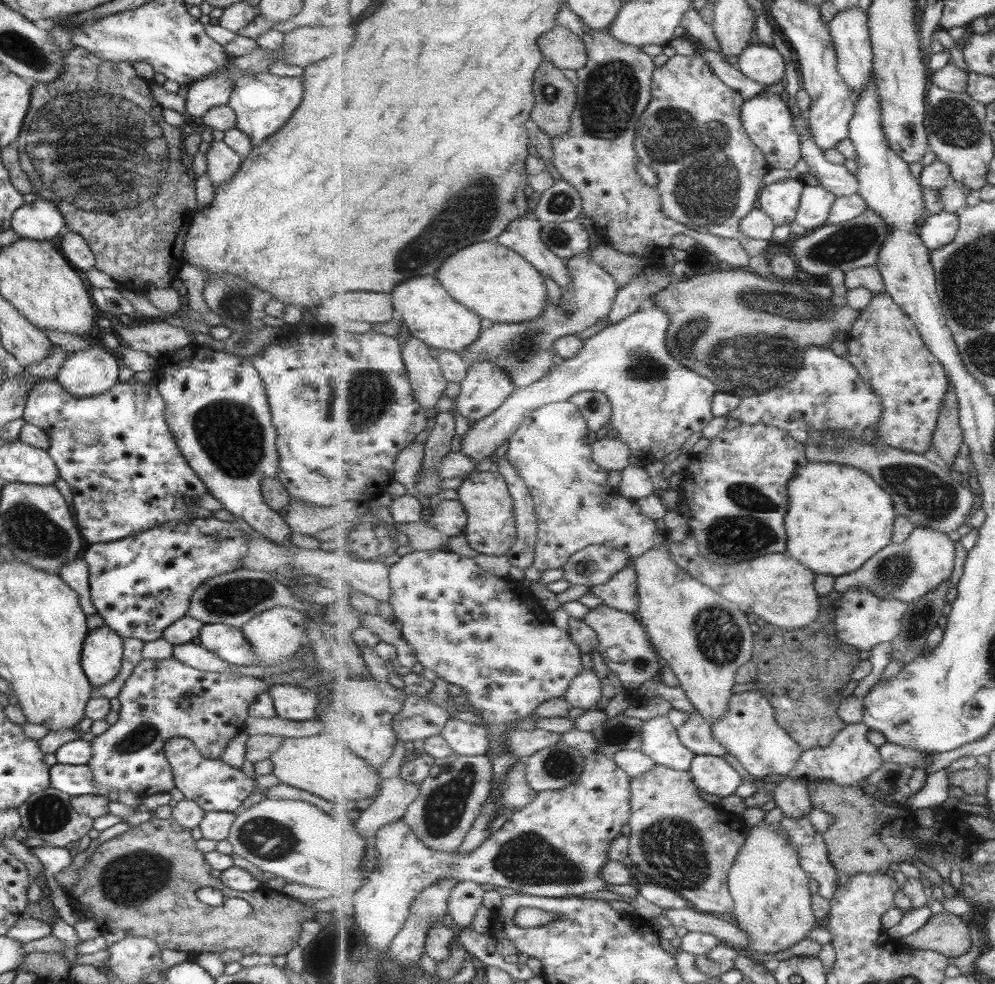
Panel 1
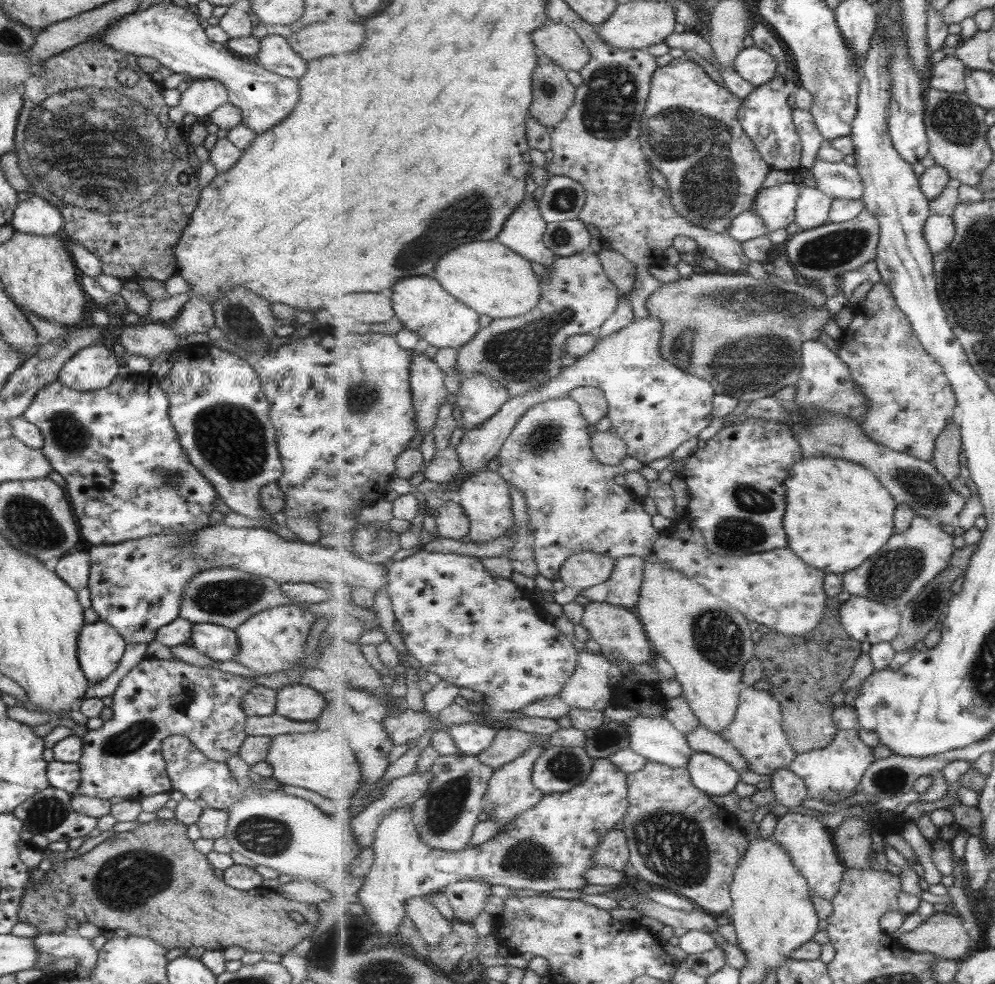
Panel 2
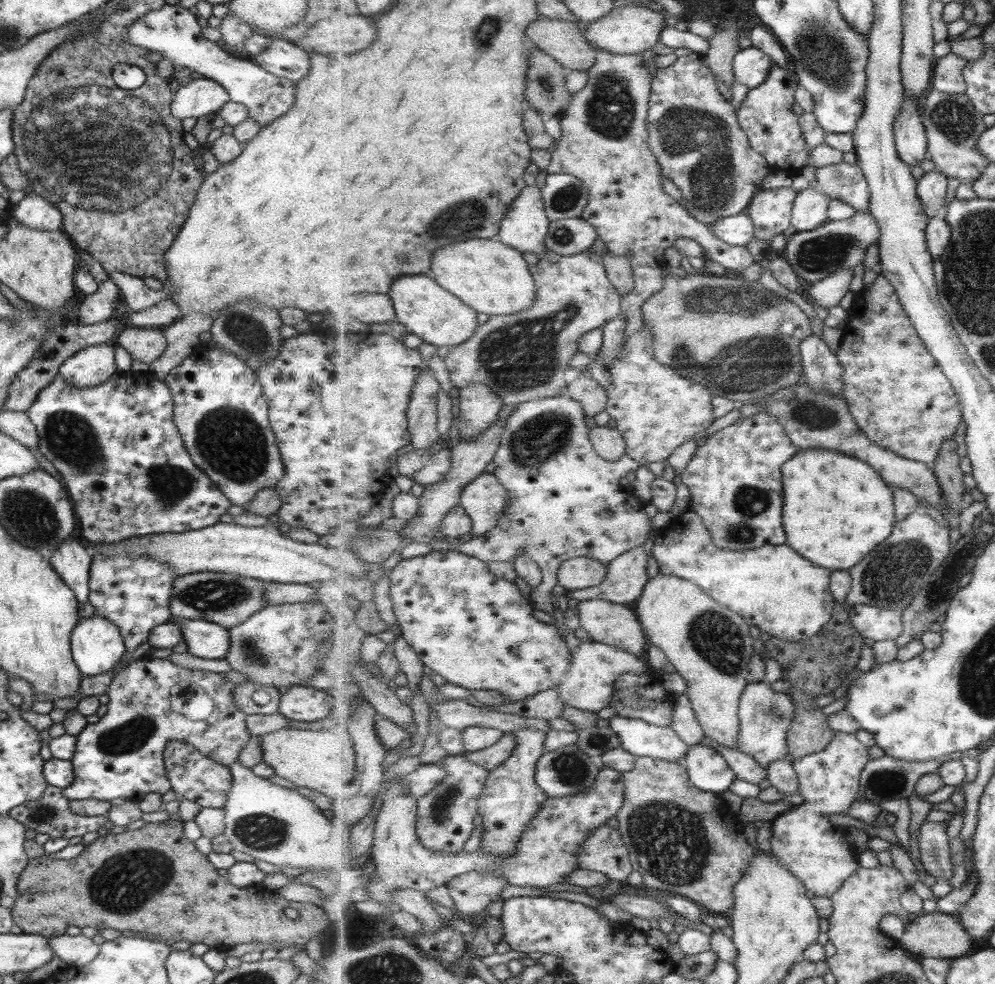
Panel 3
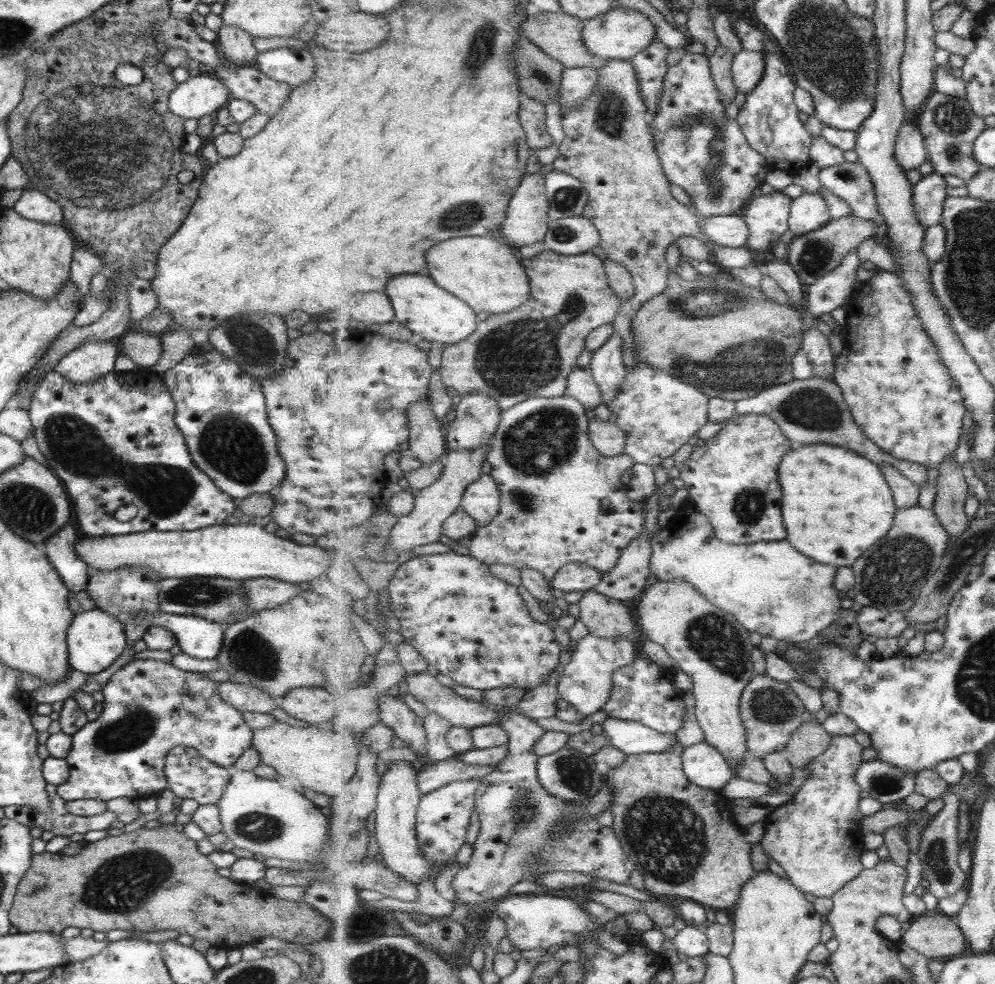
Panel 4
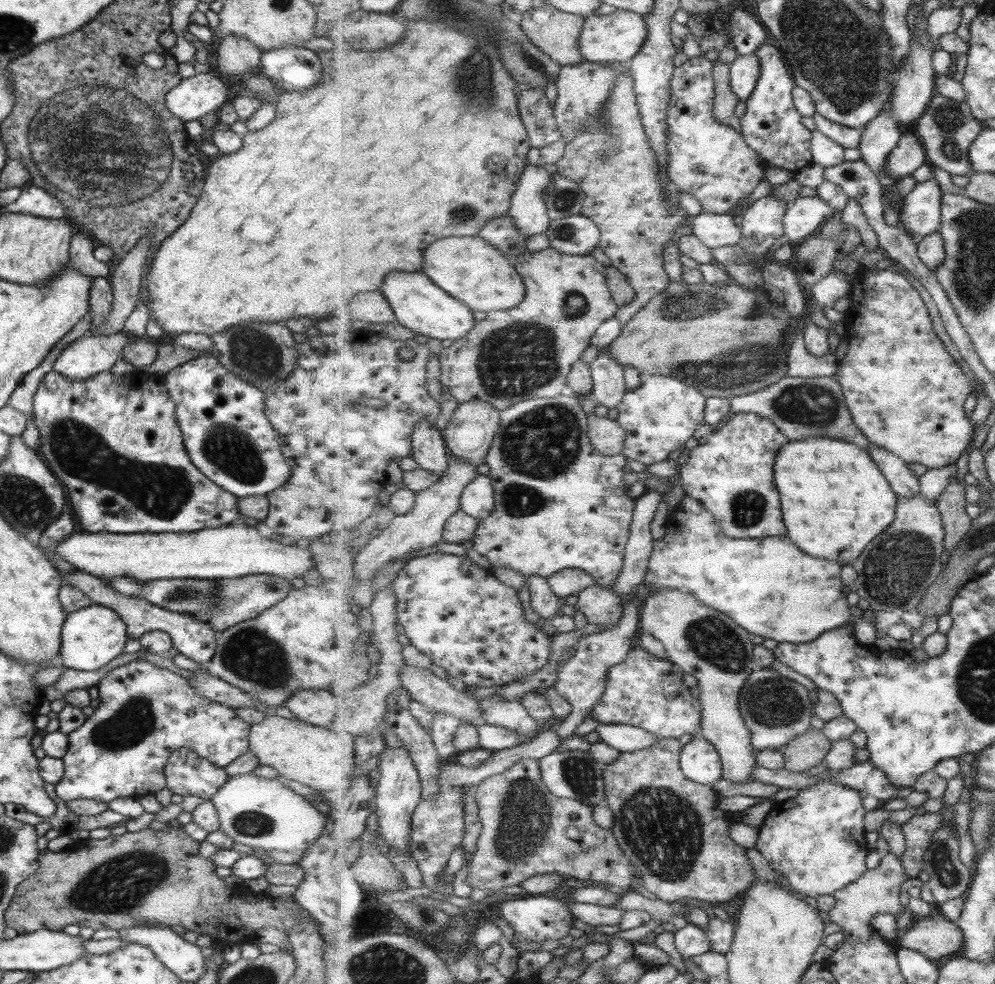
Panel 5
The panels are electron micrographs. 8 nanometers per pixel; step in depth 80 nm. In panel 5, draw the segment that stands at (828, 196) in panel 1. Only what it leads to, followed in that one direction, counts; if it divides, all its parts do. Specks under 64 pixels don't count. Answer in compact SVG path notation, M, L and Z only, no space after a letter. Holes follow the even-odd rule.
M799 197L789 203L784 218L785 235L790 244L799 244L819 232L824 222L835 215L836 210L821 197Z

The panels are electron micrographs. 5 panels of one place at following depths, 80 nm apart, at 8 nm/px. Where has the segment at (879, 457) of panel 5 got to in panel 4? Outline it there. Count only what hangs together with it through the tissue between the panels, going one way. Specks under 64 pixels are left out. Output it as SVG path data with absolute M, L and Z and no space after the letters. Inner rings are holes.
M881 465L887 483L894 495L897 510L915 508L920 498L920 488L915 486L895 465Z

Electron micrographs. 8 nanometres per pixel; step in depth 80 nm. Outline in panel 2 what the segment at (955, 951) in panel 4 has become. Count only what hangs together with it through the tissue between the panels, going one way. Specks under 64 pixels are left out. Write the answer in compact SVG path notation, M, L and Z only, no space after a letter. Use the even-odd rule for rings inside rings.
M935 913L918 929L901 934L899 942L909 950L932 952L940 958L956 961L968 956L973 948L971 936L956 913Z

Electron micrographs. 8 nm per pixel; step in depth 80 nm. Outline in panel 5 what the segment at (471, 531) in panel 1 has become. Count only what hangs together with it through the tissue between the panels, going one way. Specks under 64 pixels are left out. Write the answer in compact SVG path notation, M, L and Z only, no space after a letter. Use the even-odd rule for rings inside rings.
M477 475L467 486L461 498L461 508L466 514L483 520L495 512L495 486L488 475Z

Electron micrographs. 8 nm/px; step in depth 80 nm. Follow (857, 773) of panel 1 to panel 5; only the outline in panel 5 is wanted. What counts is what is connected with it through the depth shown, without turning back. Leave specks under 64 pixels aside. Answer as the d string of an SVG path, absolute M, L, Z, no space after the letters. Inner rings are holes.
M851 739L833 742L830 753L826 756L828 778L818 778L817 784L799 790L792 800L779 801L767 815L759 828L756 850L769 862L778 876L785 876L790 888L805 896L833 895L852 882L858 881L867 871L867 854L871 848L865 840L865 814L867 809L855 790L836 780L836 774L857 766L856 752L859 749Z

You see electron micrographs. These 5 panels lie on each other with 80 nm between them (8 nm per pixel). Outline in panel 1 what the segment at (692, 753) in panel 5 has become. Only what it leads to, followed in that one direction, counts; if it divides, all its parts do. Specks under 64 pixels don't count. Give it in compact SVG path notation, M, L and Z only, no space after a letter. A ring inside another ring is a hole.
M696 755L689 772L699 789L720 798L735 794L743 783L741 774L720 756Z

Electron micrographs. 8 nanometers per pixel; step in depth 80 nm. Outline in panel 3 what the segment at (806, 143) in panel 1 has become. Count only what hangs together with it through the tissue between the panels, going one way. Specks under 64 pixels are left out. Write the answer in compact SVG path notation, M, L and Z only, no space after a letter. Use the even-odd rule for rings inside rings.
M840 162L817 167L816 180L823 194L854 206L857 213L870 212L870 186L859 165Z

